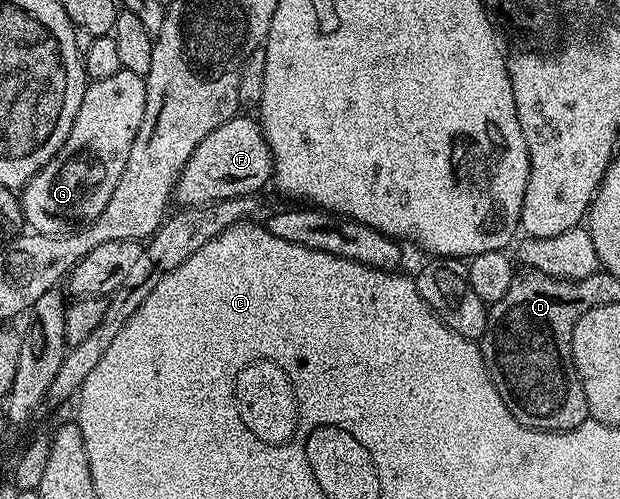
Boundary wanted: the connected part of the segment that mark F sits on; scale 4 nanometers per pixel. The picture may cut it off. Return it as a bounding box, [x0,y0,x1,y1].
[175,116,273,207]

